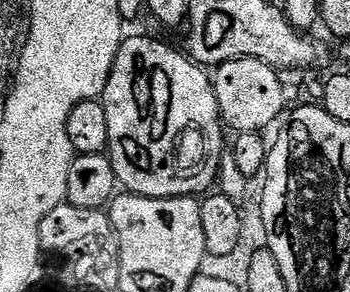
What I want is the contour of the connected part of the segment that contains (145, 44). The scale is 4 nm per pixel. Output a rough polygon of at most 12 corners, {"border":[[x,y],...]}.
{"border":[[123,38],[100,97],[119,184],[198,197],[222,167],[211,76]]}

